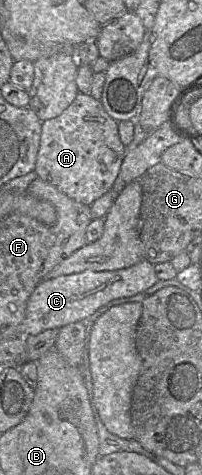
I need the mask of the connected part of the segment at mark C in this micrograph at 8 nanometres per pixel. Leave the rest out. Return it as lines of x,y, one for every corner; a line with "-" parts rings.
146,259
119,270
85,270
80,273
44,279
36,286
28,299
21,334
25,337
37,335
45,330
60,329
67,324
86,320
110,301
144,292
157,281
154,265

